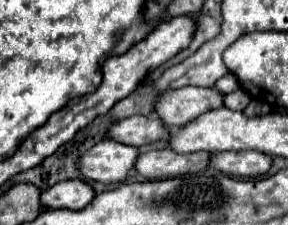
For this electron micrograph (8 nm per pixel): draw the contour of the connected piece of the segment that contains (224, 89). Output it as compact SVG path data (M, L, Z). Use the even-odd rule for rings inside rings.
M230 73L219 79L214 87L221 93L228 94L236 91L240 87L240 84L236 76Z

